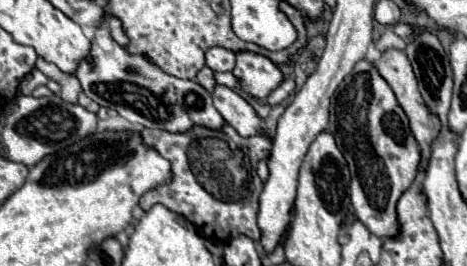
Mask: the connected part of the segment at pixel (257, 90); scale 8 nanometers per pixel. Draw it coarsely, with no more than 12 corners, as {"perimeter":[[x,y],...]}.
{"perimeter":[[237,53],[241,91],[261,101],[283,81],[263,55]]}

